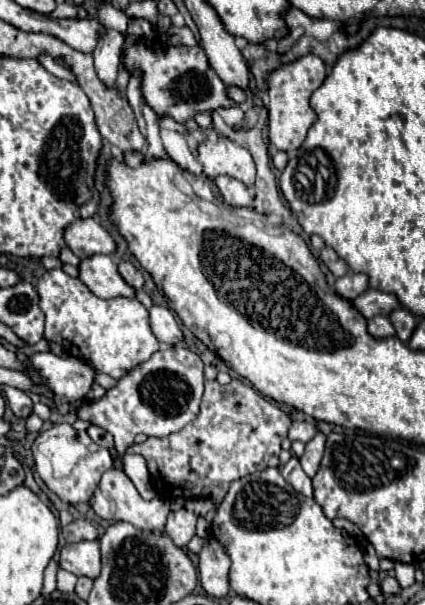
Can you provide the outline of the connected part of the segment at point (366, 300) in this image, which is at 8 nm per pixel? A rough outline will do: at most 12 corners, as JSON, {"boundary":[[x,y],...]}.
{"boundary":[[371,287],[353,305],[365,319],[401,307],[395,295]]}

